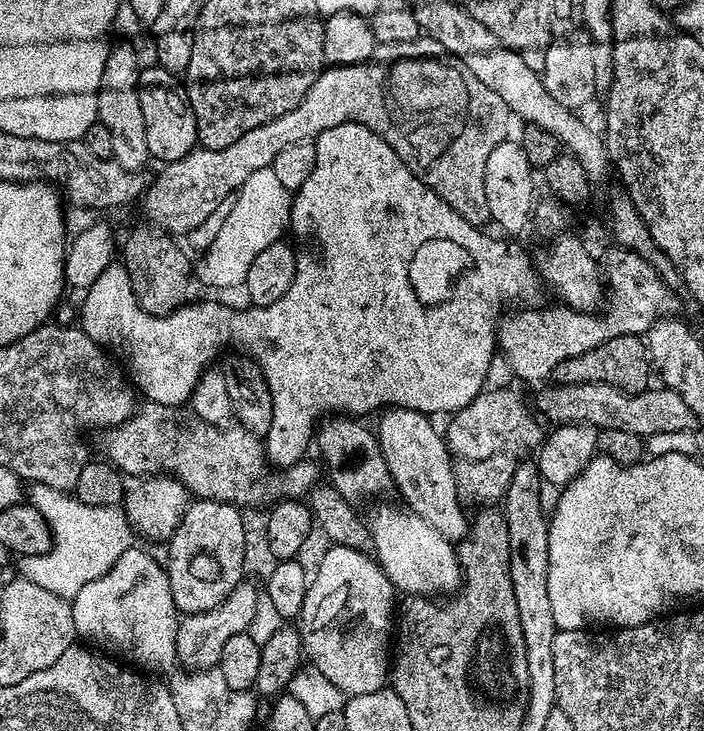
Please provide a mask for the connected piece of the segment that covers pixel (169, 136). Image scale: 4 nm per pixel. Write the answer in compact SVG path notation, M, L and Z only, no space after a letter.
M153 66L141 67L140 78L136 86L138 102L146 126L146 146L153 161L173 164L175 160L186 158L193 148L197 147L196 123L194 110L188 101L188 94L182 87L182 80L177 73L168 72L165 68Z

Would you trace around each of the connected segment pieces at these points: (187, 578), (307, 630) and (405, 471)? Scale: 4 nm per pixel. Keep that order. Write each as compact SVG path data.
M196 498L188 504L180 524L166 540L168 546L166 567L170 578L170 594L174 594L177 613L196 615L214 610L245 579L244 547L248 544L248 536L244 533L244 516L245 513L235 504L225 504L222 500Z
M336 545L328 548L320 560L318 576L309 581L306 602L298 617L301 647L305 657L310 658L309 663L347 696L374 693L385 687L388 678L392 644L390 612L393 613L396 604L396 591L380 565L367 553Z
M389 407L381 416L384 417L380 425L375 425L374 431L395 491L400 491L401 498L405 500L401 501L426 523L434 526L442 538L453 542L463 540L468 535L470 520L467 515L464 517L466 508L456 493L454 457L444 443L441 429L436 429L425 413L409 408Z

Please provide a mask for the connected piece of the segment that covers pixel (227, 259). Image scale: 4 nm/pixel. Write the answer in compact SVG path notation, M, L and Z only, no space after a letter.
M263 167L246 178L237 192L236 205L224 221L221 231L195 267L194 274L210 288L232 288L244 284L254 258L266 247L277 243L286 232L292 212L292 194L275 177L272 167Z

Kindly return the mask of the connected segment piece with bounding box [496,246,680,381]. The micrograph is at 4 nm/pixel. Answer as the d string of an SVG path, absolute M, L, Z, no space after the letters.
M616 246L613 249L604 262L602 260L602 276L606 281L606 307L599 315L590 312L576 312L575 309L567 306L559 306L560 308L532 308L536 306L528 306L525 307L528 308L525 312L520 312L517 316L505 315L499 321L496 329L498 352L501 357L504 355L505 362L512 367L512 372L518 379L545 379L544 381L547 381L553 370L562 362L566 362L570 358L578 358L578 354L594 352L598 346L602 346L602 342L606 342L610 338L640 336L647 333L649 326L656 323L657 320L672 318L679 313L676 312L680 308L680 300L676 297L677 293L668 288L666 282L662 282L660 275L648 262L629 248Z

